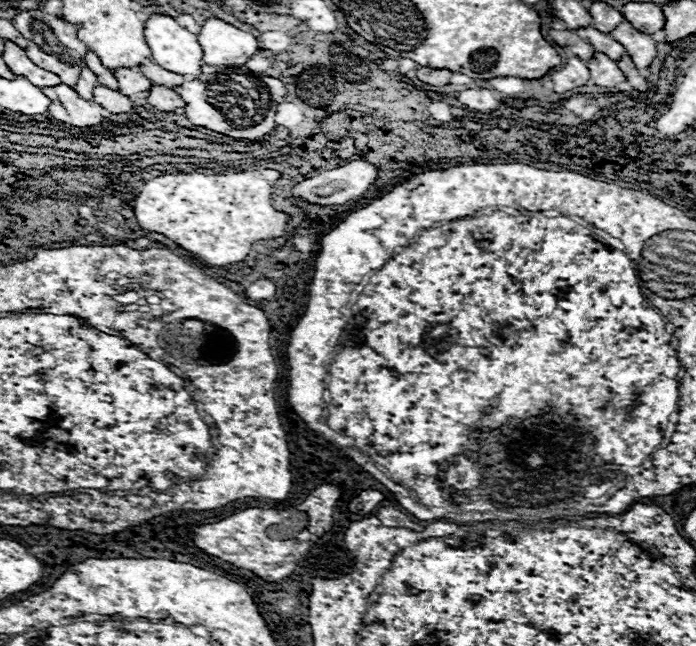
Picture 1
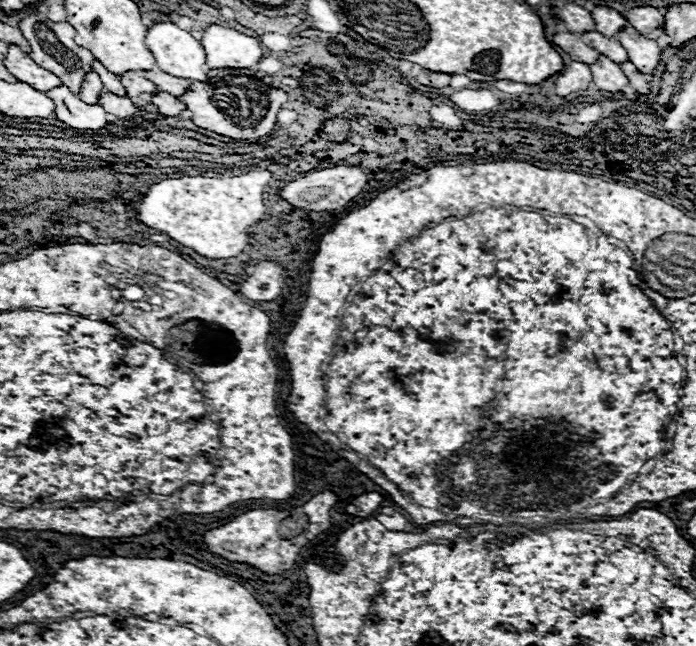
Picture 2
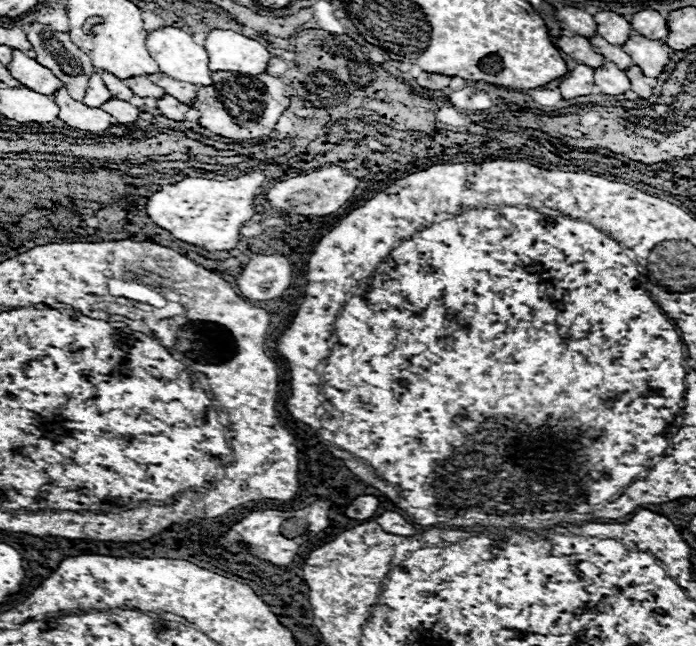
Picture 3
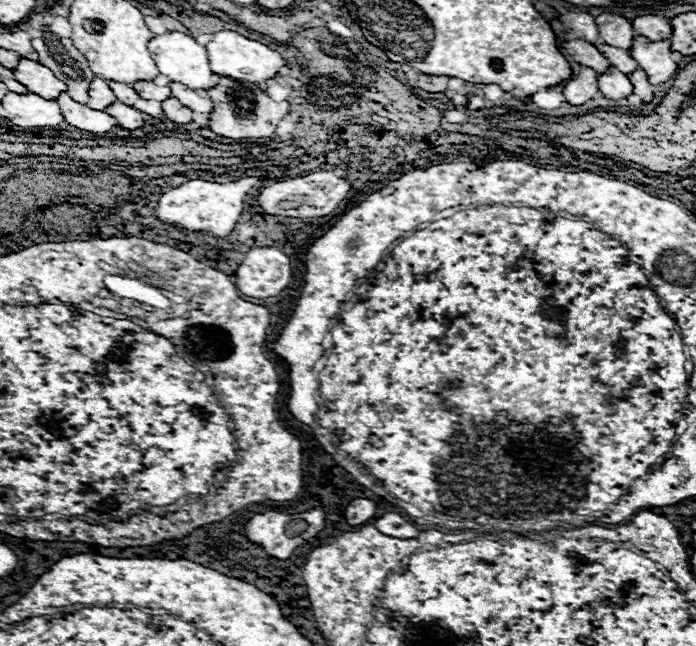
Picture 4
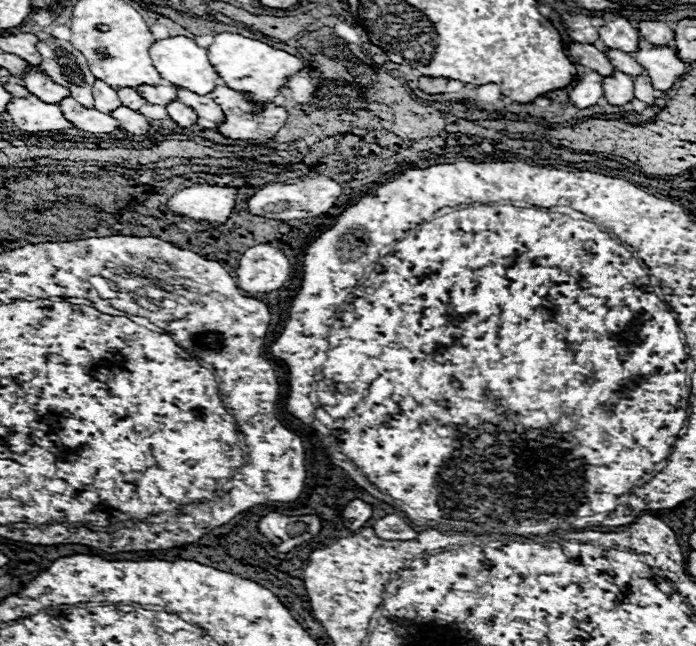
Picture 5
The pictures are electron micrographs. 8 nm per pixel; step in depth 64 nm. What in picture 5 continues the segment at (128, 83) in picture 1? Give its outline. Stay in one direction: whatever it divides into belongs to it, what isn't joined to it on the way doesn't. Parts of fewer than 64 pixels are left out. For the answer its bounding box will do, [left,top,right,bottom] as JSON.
[138,84,178,106]

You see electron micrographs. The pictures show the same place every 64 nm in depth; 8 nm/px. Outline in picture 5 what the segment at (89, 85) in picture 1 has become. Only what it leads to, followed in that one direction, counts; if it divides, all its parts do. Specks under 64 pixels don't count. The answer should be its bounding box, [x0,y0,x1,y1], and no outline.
[94,82,122,114]

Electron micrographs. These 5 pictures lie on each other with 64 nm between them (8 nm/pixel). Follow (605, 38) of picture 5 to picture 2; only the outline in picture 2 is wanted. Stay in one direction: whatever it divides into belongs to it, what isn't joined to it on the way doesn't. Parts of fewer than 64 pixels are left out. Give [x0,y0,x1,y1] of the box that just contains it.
[592,6,628,38]

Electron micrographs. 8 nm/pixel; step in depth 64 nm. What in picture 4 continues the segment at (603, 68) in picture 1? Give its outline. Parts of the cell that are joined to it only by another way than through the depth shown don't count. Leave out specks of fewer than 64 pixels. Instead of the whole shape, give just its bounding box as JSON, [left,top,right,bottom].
[598,66,632,100]

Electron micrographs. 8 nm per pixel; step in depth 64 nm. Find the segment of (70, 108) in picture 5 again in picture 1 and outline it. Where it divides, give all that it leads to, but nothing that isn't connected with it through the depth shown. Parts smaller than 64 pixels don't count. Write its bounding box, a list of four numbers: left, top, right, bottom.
[42,84,104,128]

